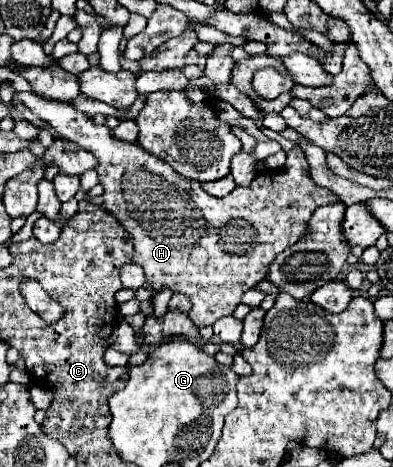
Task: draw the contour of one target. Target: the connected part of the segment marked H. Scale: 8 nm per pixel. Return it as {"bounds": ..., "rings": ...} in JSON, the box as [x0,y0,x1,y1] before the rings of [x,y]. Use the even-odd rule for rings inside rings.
{"bounds":[18,92,338,328],"rings":[[[22,92],[18,94],[18,98],[44,122],[48,122],[56,132],[60,132],[70,142],[78,144],[82,150],[92,152],[100,160],[96,172],[100,174],[100,182],[104,186],[104,208],[134,238],[132,262],[144,268],[146,280],[154,282],[156,292],[160,290],[160,286],[170,286],[174,292],[186,294],[192,300],[190,320],[198,328],[212,326],[222,316],[232,316],[236,306],[242,302],[242,294],[260,284],[262,280],[266,280],[268,266],[274,262],[274,258],[308,234],[308,222],[312,212],[318,206],[326,206],[338,200],[338,196],[310,182],[310,166],[304,150],[298,146],[290,152],[290,170],[284,168],[278,170],[278,174],[274,170],[264,170],[252,180],[250,186],[238,186],[226,198],[214,198],[202,190],[200,182],[182,178],[178,172],[172,170],[172,166],[166,166],[166,162],[154,158],[142,146],[110,138],[108,126],[96,126],[88,116],[76,112],[74,106],[66,102],[48,102],[34,92]],[[196,246],[204,246],[204,250],[200,250],[204,254],[194,254],[192,250]]]}

